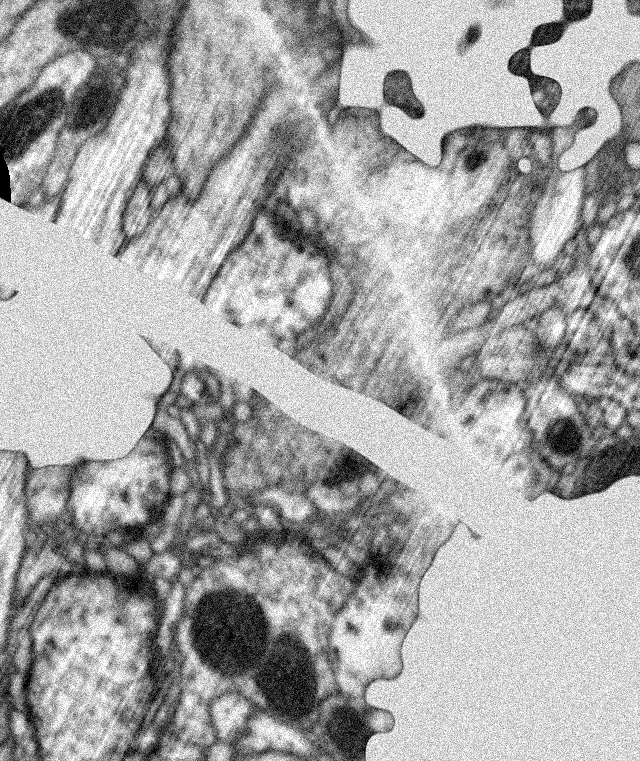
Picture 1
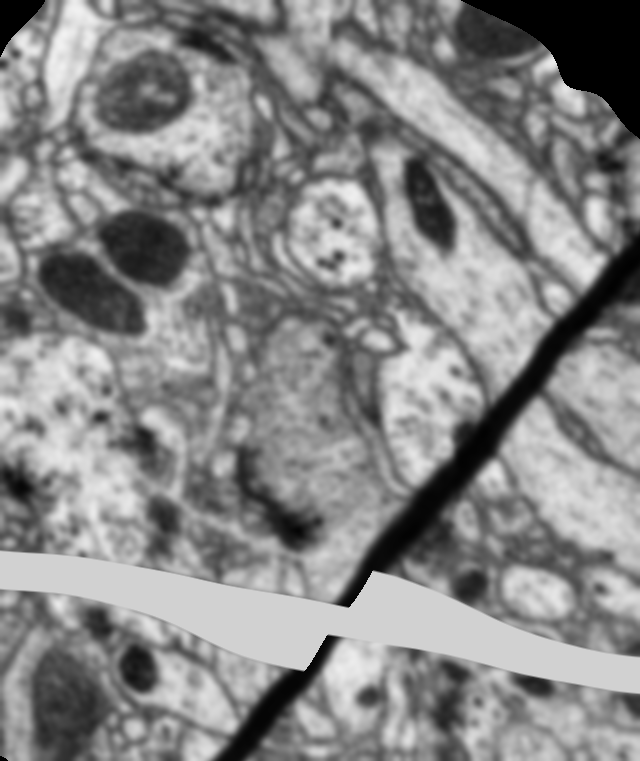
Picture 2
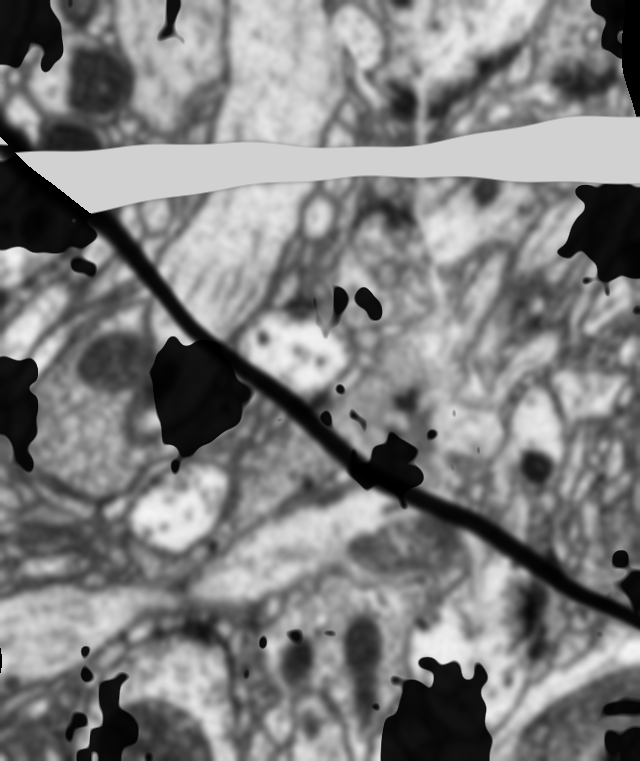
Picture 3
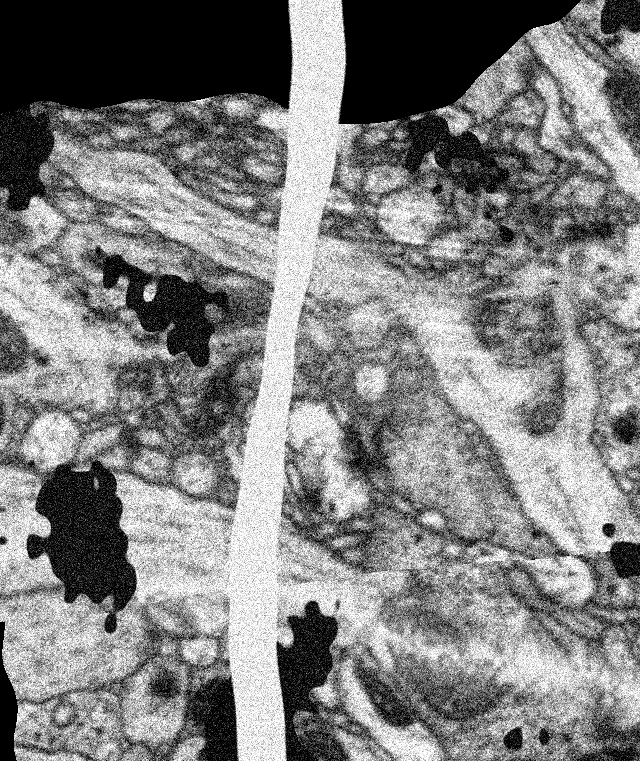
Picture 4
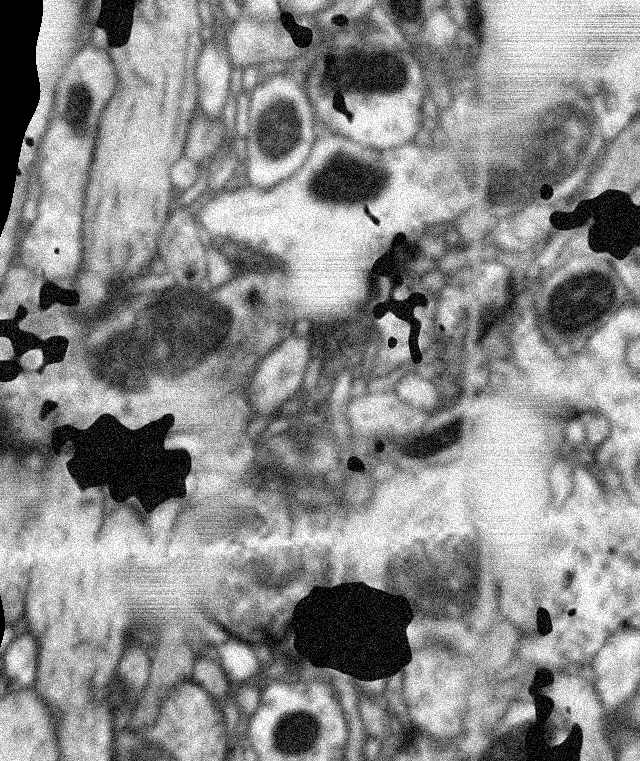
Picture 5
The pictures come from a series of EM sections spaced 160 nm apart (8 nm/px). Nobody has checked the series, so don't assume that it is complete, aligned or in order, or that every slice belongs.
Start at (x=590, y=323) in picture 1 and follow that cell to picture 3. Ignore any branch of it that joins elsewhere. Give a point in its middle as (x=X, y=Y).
(x=582, y=395)

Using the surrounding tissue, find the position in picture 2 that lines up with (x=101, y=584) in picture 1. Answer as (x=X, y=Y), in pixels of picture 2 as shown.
(x=251, y=147)

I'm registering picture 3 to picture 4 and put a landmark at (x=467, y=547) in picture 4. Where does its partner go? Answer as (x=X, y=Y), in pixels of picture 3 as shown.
(x=226, y=459)

